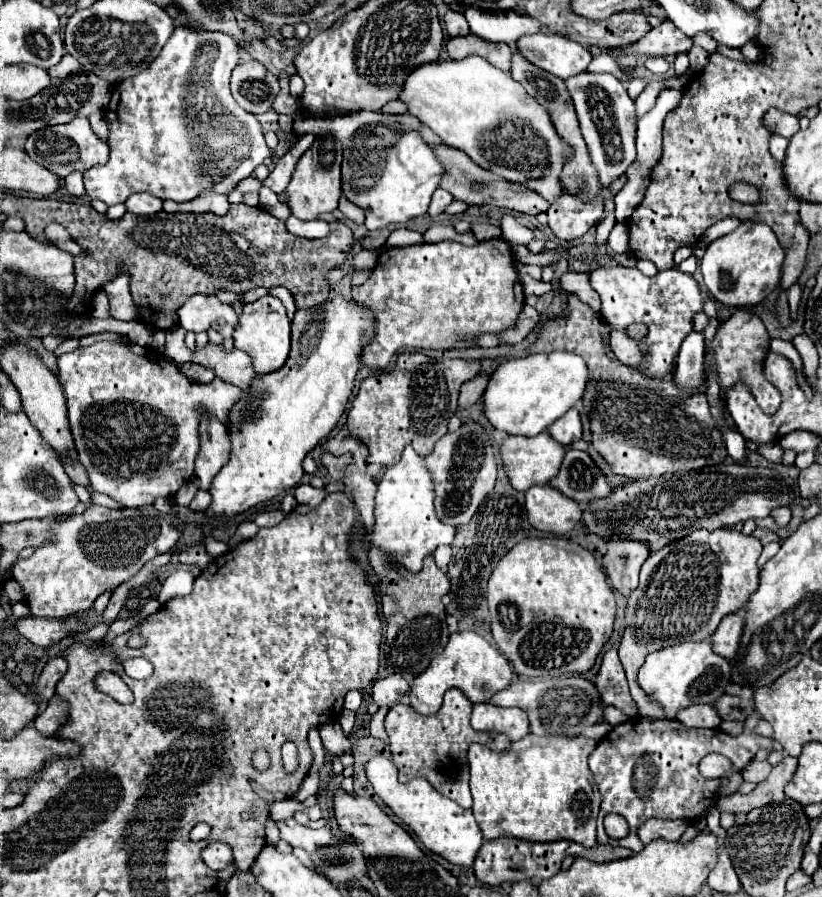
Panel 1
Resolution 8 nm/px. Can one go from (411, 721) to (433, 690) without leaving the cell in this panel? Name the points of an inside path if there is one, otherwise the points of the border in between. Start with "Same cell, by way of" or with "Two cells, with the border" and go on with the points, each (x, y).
Two cells, with the border (409, 705), (420, 715), (435, 715), (442, 706), (444, 695), (450, 689), (459, 689), (474, 703)

